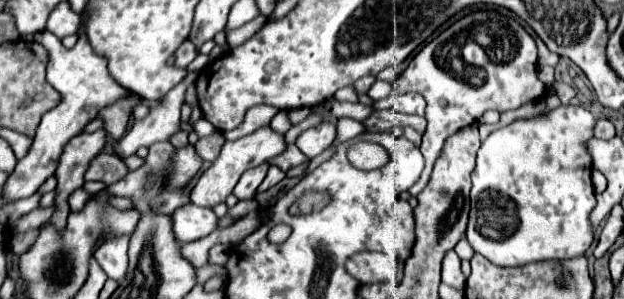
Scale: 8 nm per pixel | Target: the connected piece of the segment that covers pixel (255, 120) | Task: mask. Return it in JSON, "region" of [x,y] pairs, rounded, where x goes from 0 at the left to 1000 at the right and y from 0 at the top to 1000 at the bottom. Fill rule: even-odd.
{"region":[[[433,351],[401,358],[397,378],[391,385],[388,418],[378,425],[378,431],[372,431],[372,438],[362,438],[359,458],[362,458],[365,472],[375,472],[375,465],[385,465],[385,458],[391,458],[391,452],[397,452],[397,445],[407,445],[410,431],[429,418],[433,398],[436,398],[442,378],[446,378],[446,365],[439,365],[439,358],[433,358]]]}

